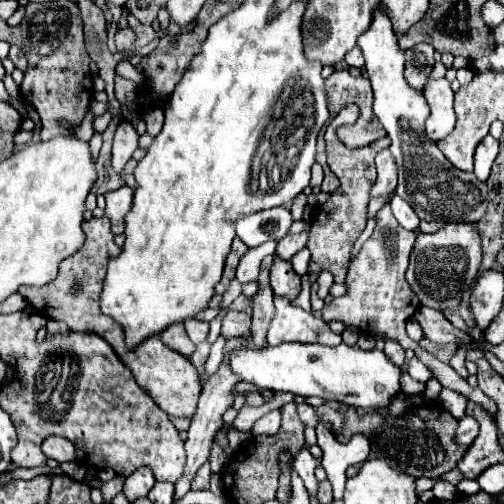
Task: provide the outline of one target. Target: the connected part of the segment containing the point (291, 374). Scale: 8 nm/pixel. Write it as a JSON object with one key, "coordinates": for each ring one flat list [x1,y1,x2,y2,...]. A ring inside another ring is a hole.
{"coordinates":[[282,343,278,347,254,349,246,345,230,355,230,367,236,373,262,389,294,393,302,397,320,397,362,409,388,409,392,399,402,391,402,367,394,365,384,351,364,351,358,345,340,343,338,347]]}

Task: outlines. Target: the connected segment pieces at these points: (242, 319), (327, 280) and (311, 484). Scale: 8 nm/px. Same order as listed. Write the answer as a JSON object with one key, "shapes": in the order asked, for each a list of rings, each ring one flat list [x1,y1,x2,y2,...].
{"shapes":[[[228,311,222,319,222,337,250,337,250,315,240,311]],[[322,271,322,273,320,273,320,277,318,277,318,285,320,285,320,289,318,289,318,297,320,297,320,299,324,299,324,297,328,295,328,291,330,291,330,287,332,287,332,283,334,283,332,275,328,275,326,271]],[[302,447,296,457,292,459,292,467,294,471,300,475,300,479,304,481,306,489,310,491,310,495,316,495,316,487,318,487,318,481,314,477,314,469,316,465,320,463,320,459,314,459,312,453,308,451,308,447]]]}

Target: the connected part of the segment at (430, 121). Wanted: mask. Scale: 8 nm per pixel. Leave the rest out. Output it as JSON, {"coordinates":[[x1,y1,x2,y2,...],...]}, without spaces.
{"coordinates":[[448,79,428,81,424,97,430,105,430,117,426,119,426,137,432,141,440,141,452,131,456,123,454,91,450,89,450,81]]}

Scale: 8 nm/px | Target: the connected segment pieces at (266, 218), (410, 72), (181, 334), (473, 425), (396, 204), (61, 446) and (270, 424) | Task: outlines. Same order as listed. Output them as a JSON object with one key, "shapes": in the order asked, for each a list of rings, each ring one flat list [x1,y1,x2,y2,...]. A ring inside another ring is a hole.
{"shapes":[[[272,207,252,215,244,215,236,221,236,235,248,245,256,247,264,241,280,241,292,225,290,209]],[[420,43,412,49,406,49,404,55,406,55,406,67,404,67,406,83,414,89,422,89,434,67,434,47,428,43]],[[180,323,168,327,168,329,160,335,160,339,162,339,164,345,168,345,170,349,174,349,174,351,186,355,186,357,190,357,190,355,196,351,196,345,188,339,188,335,186,335,186,331,184,331,184,325,180,325]],[[470,415,462,417,458,421,458,429,456,429,456,441,462,445,470,445,478,435,478,421]],[[394,195,392,201,390,201,390,207,392,207,392,211,394,211,394,217,398,219,398,223,400,223,404,229,408,229,408,231,418,229,420,219,418,219,418,215,414,213,414,209,412,209,402,197]],[[56,435,44,439,44,443,42,443,42,453,44,453,48,459,54,459,54,461,58,461,58,463,76,461,72,443,68,443,68,439,56,437]],[[270,411,252,427,252,435,274,435,280,429,280,411]]]}

